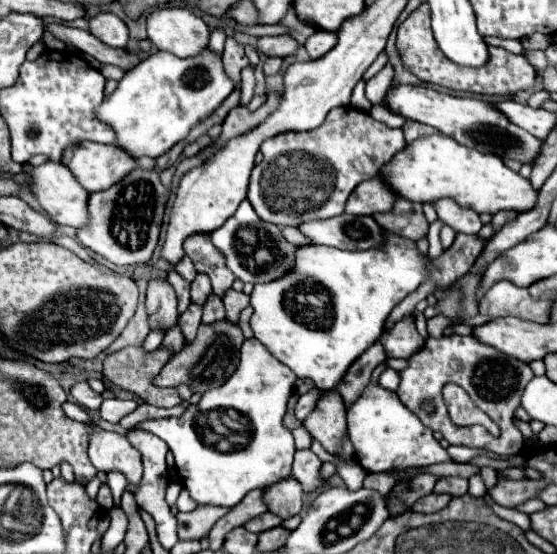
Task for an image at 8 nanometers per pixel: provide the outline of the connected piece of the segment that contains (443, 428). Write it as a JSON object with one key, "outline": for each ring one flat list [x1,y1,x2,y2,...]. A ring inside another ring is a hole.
{"outline":[[452,334,452,336,442,336,438,340,428,338,424,348,418,350,410,358,408,368,400,372,400,378,402,378,402,382,396,390,396,394,402,400,402,404,408,406,424,422,424,426,440,432,444,436,444,440,448,440,450,444,484,448,484,450,496,452,500,456,522,452,524,436,512,424,512,416,514,416,514,410,520,406,520,396,522,396,526,384,534,378,534,374,526,362,520,362,520,360,506,356,494,348,488,348,486,344,480,344,478,340,474,340,472,336],[448,382,454,382,468,392,468,396,476,402,476,406,482,408,500,426,500,436,494,437,480,425,470,426,474,430,456,428,456,424,450,420,448,410,442,400,442,388],[428,400,434,404,434,412,424,414,422,404],[476,430,479,432,479,437,474,434],[486,438,489,438,488,442,481,442,481,440,486,441]]}

